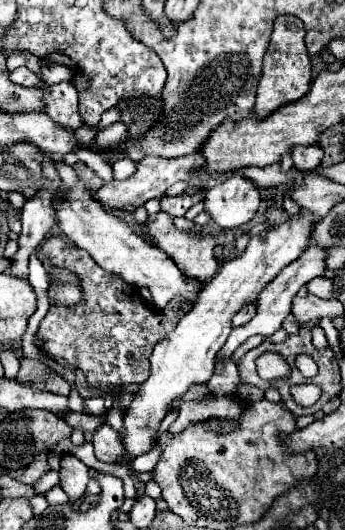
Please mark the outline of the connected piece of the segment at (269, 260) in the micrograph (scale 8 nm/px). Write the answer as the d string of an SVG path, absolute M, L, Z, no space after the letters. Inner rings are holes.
M299 213L295 219L255 235L245 253L225 261L217 275L203 285L203 291L189 313L181 317L177 327L165 335L165 339L155 345L151 353L151 373L145 383L133 393L133 401L123 415L121 443L125 449L123 461L131 461L143 453L149 453L155 445L153 437L157 435L161 421L169 411L169 403L181 399L195 383L207 383L215 369L215 355L223 347L231 331L231 319L243 307L243 303L255 303L259 291L275 279L275 275L291 261L299 259L307 249L311 225L317 217L311 213Z

